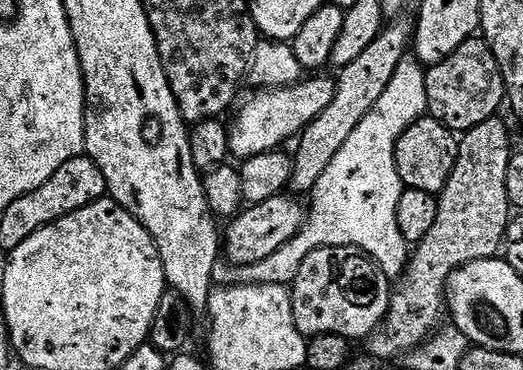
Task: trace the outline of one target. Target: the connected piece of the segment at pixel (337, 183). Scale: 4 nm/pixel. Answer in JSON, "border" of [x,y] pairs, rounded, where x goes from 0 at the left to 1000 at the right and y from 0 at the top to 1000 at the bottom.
{"border":[[[774,151],[761,173],[738,249],[715,292],[669,357],[669,378],[646,400],[629,449],[598,484],[585,543],[581,611],[566,638],[512,700],[453,727],[449,759],[553,770],[577,703],[612,665],[673,665],[704,689],[746,762],[763,759],[784,695],[784,659],[761,616],[761,541],[774,503],[757,441],[759,386],[774,351],[818,308],[818,243],[803,243],[803,203],[815,195],[793,154]]]}

